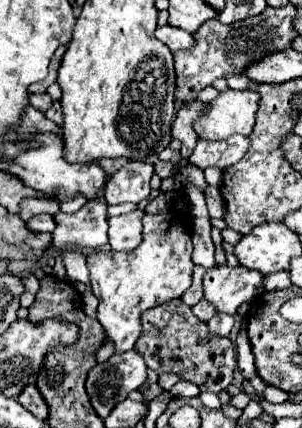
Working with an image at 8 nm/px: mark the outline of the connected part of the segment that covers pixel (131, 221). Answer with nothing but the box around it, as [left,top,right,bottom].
[108,211,142,251]

